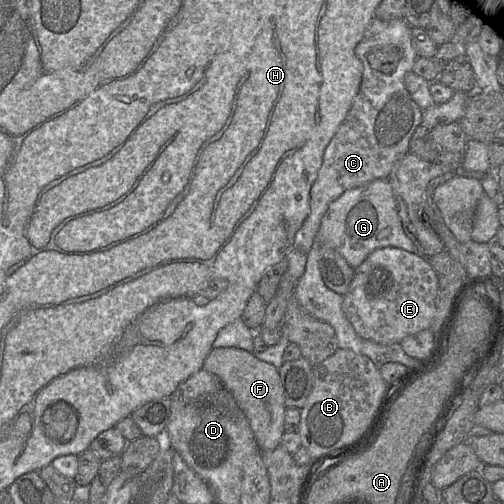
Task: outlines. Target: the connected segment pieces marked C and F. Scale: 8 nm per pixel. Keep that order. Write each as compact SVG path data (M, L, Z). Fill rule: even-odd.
M374 18L356 46L355 54L363 64L359 92L324 151L321 168L310 191L309 214L296 232L294 243L286 256L286 272L281 278L277 293L266 304L265 319L261 327L280 327L288 299L294 294L295 286L305 271L308 254L330 203L346 190L376 179L389 178L394 164L406 153L410 153L410 139L423 120L423 110L412 100L404 81L405 75L412 71L417 59L410 33L411 27L403 19L383 21ZM384 45L397 45L402 53L395 70L389 74L371 67L367 59L370 51Z
M234 347L212 349L204 360L202 369L217 376L231 392L246 416L261 451L272 451L277 448L284 434L287 409L279 369L259 360L251 352Z

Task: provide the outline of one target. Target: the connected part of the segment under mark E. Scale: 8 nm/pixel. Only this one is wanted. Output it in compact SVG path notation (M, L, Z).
M385 247L373 251L354 271L342 310L355 332L380 344L400 343L405 337L430 328L435 315L439 276L423 257Z

